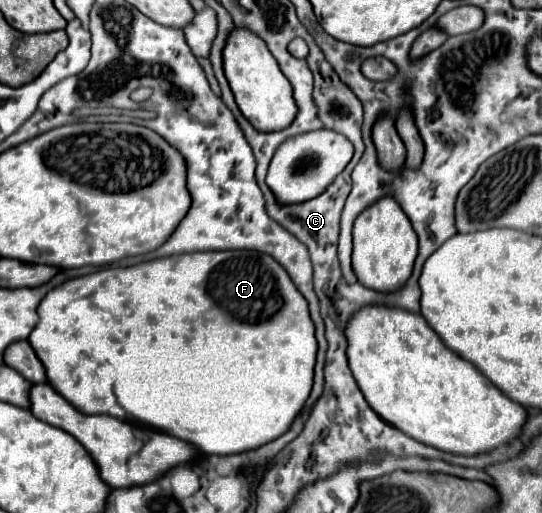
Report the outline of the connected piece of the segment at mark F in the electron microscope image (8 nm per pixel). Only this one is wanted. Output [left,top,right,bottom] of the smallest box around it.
[28,251,318,455]

